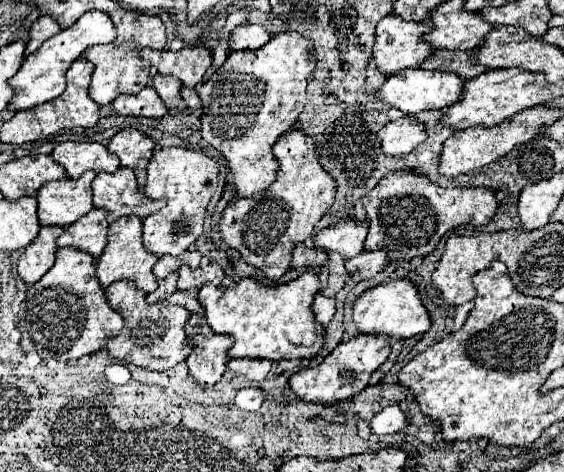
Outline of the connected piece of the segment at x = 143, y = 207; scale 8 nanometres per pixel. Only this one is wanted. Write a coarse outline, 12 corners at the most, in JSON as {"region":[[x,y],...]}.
{"region":[[130,167],[98,173],[94,207],[108,209],[108,223],[162,209],[146,197]]}

